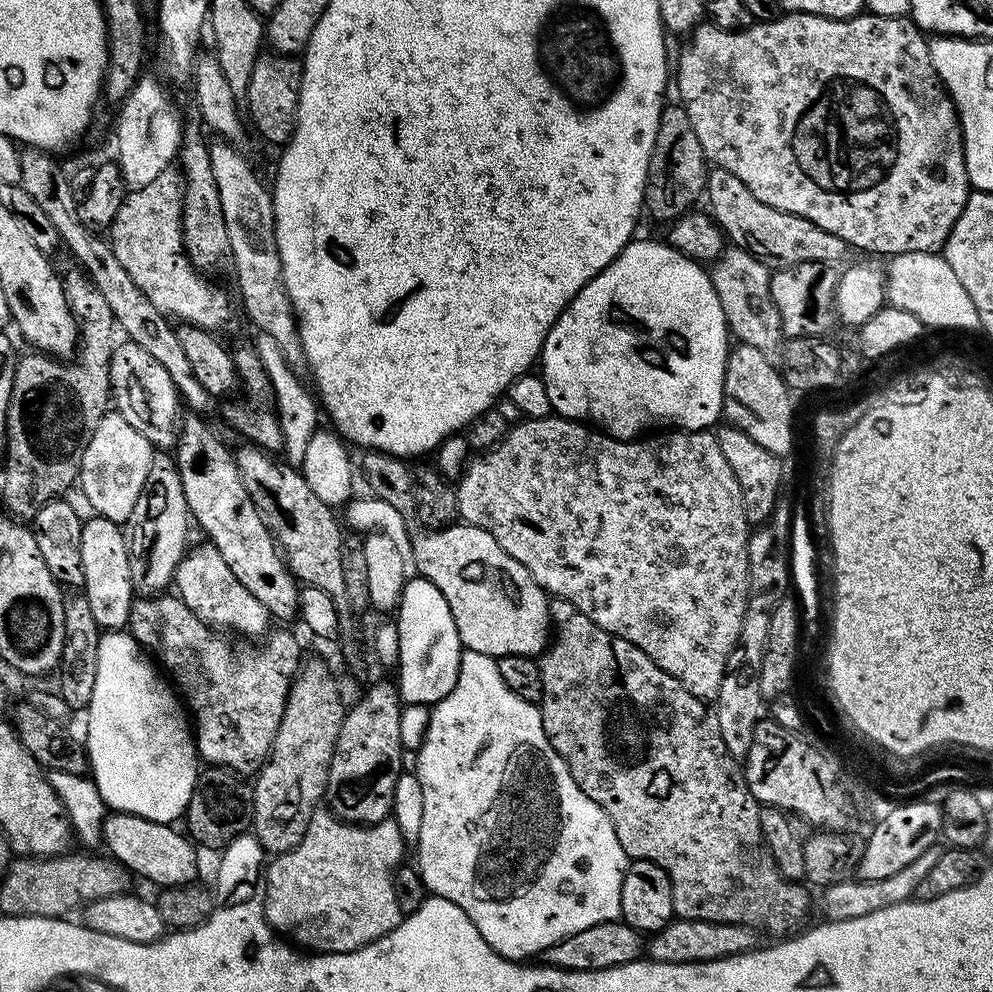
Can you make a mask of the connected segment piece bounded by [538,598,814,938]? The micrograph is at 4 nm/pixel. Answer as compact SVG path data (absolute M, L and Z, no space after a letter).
M556 598L549 603L548 615L550 617L551 636L550 643L544 649L539 657L540 669L542 670L542 698L539 702L540 717L542 718L542 726L546 730L546 738L550 738L550 746L554 746L554 750L562 758L562 762L566 762L566 766L570 770L570 774L574 778L574 782L578 782L578 786L582 790L582 794L586 794L586 798L594 798L594 802L598 802L598 806L602 806L602 810L610 818L610 822L614 826L614 834L618 834L618 842L622 842L622 850L632 860L649 860L658 866L662 866L662 870L666 870L666 874L670 878L670 886L674 890L674 910L676 916L682 920L697 920L698 922L718 922L719 924L741 924L747 928L773 932L776 938L791 938L801 931L809 923L808 911L814 908L814 900L808 897L809 889L803 883L787 880L785 876L777 870L775 862L772 861L772 854L768 851L764 843L764 835L762 835L762 822L760 821L761 803L754 798L752 791L748 789L748 781L744 778L741 765L738 763L737 757L731 756L726 750L726 742L722 742L722 730L718 730L718 718L715 711L705 701L699 700L694 694L690 694L690 690L686 690L686 686L682 686L673 676L666 674L666 670L662 670L656 663L649 658L642 650L638 650L638 646L634 646L630 642L626 642L626 638L616 636L612 632L602 630L602 626L595 624L590 618L586 618L586 614L582 614L582 610L578 610L578 606L574 606L570 602Z

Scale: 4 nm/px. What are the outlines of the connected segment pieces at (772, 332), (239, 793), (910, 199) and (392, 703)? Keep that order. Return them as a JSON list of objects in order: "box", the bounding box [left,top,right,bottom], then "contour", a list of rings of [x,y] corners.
[{"box":[710,246,786,358],"contour":[[[728,246],[711,265],[710,275],[718,302],[722,302],[722,314],[728,323],[729,333],[739,343],[754,346],[769,358],[775,357],[786,337],[782,330],[782,318],[778,318],[778,306],[774,306],[774,298],[770,298],[772,272],[769,265],[746,250]]]},{"box":[182,766,252,850],"contour":[[[208,766],[197,775],[196,785],[190,794],[190,802],[184,810],[182,817],[183,823],[188,823],[186,832],[189,837],[201,849],[216,848],[223,850],[232,840],[247,833],[252,826],[252,784],[249,783],[243,775],[237,774],[229,770],[229,768],[218,768]]]},{"box":[674,12,970,258],"contour":[[[790,12],[777,16],[775,20],[753,22],[748,28],[740,28],[736,31],[718,28],[711,22],[701,22],[692,29],[687,40],[688,45],[680,52],[680,61],[677,64],[675,61],[674,64],[674,84],[675,87],[676,84],[680,87],[679,103],[686,110],[686,114],[690,114],[694,134],[698,134],[698,142],[702,142],[704,157],[707,158],[709,165],[722,170],[730,170],[730,174],[737,176],[742,181],[742,186],[747,186],[750,189],[750,194],[754,194],[754,198],[759,198],[761,202],[766,202],[766,206],[774,206],[774,210],[786,210],[790,214],[798,214],[802,218],[814,222],[814,226],[822,226],[822,230],[830,230],[830,234],[838,234],[838,238],[842,238],[845,245],[852,247],[853,244],[854,247],[861,248],[864,252],[877,252],[878,255],[884,256],[883,258],[891,258],[915,252],[939,253],[943,249],[950,230],[954,226],[954,222],[958,222],[970,195],[970,185],[966,174],[966,158],[964,157],[964,135],[960,133],[960,117],[956,115],[956,105],[953,104],[952,97],[948,95],[944,89],[944,84],[934,70],[934,62],[930,58],[930,50],[928,49],[929,37],[916,25],[915,20],[908,16],[874,16],[871,14],[851,16],[849,20],[835,20],[818,14]]]},{"box":[324,684,404,824],"contour":[[[372,684],[356,705],[344,714],[334,758],[330,758],[328,785],[324,791],[327,811],[347,824],[377,824],[393,815],[396,787],[404,768],[404,728],[400,725],[402,701],[397,685]]]}]

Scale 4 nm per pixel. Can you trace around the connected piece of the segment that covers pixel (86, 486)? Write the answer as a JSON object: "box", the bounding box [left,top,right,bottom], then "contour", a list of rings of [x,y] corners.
{"box":[78,410,154,525],"contour":[[[114,410],[105,412],[98,426],[94,426],[94,434],[90,434],[86,454],[82,454],[78,481],[78,488],[84,491],[91,511],[119,525],[128,521],[134,502],[138,502],[138,494],[142,494],[142,486],[146,486],[146,474],[150,472],[153,455],[154,449],[149,440],[138,434],[138,430],[134,430],[122,414]]]}

